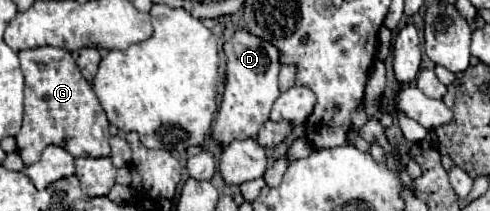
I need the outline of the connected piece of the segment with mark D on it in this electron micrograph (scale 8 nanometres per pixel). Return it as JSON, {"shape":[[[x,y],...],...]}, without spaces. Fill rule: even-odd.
{"shape":[[[245,30],[235,32],[233,38],[225,42],[223,52],[227,58],[227,84],[211,136],[227,146],[239,138],[257,138],[259,126],[269,118],[271,106],[279,96],[277,74],[281,64],[279,50],[271,42],[265,42]]]}

